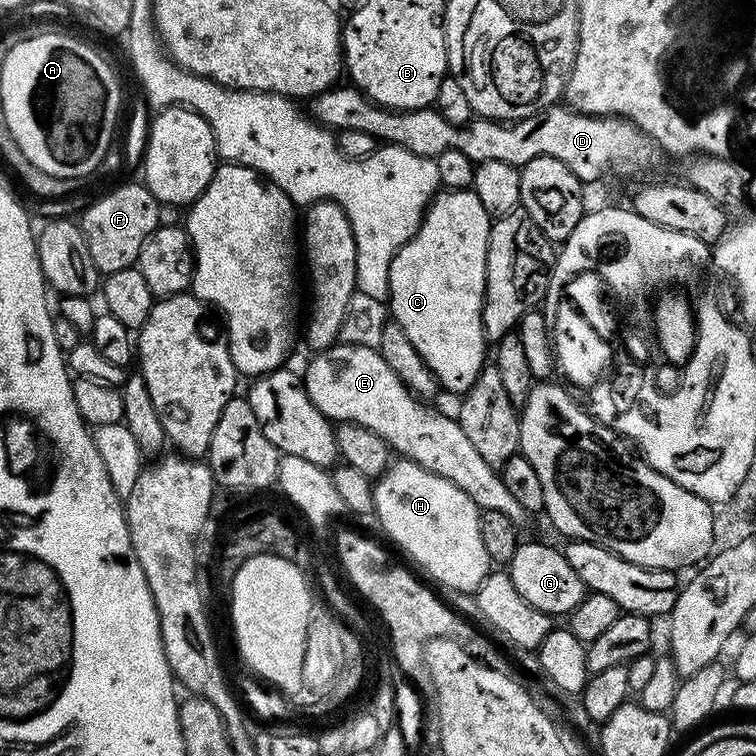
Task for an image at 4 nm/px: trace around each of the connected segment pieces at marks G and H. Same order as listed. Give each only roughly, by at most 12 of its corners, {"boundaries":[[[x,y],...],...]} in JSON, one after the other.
{"boundaries":[[[521,542],[506,571],[530,606],[567,617],[586,595],[559,547]],[[403,458],[375,481],[375,519],[429,581],[489,574],[481,509]]]}

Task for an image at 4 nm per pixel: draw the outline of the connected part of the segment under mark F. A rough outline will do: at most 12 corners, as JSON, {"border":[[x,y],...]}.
{"border":[[143,183],[100,196],[81,216],[94,266],[133,267],[161,227]]}

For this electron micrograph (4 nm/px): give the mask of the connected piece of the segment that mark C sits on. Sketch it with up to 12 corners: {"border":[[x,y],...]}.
{"border":[[432,197],[387,303],[443,391],[486,366],[492,220]]}

